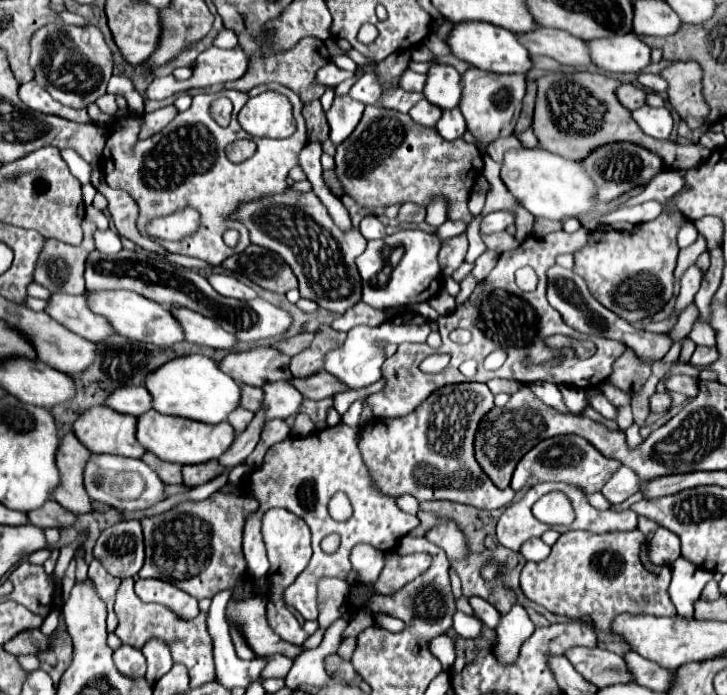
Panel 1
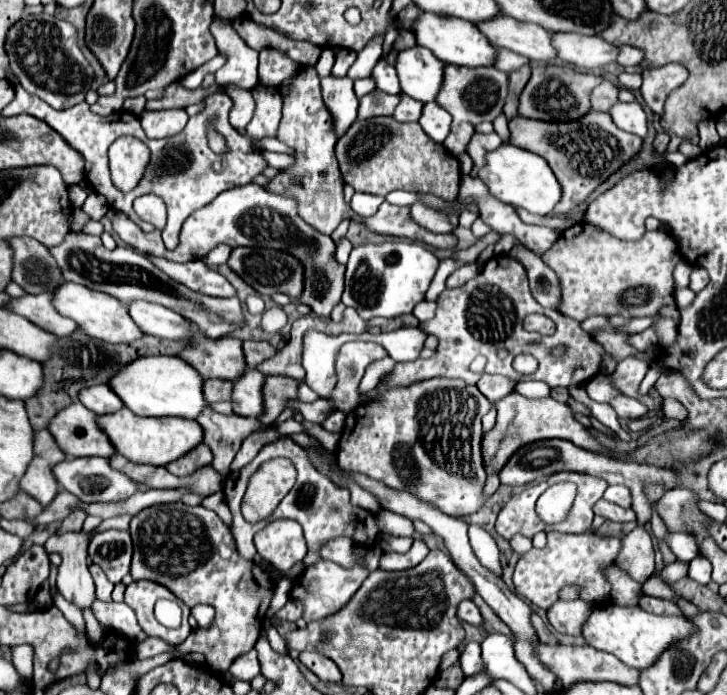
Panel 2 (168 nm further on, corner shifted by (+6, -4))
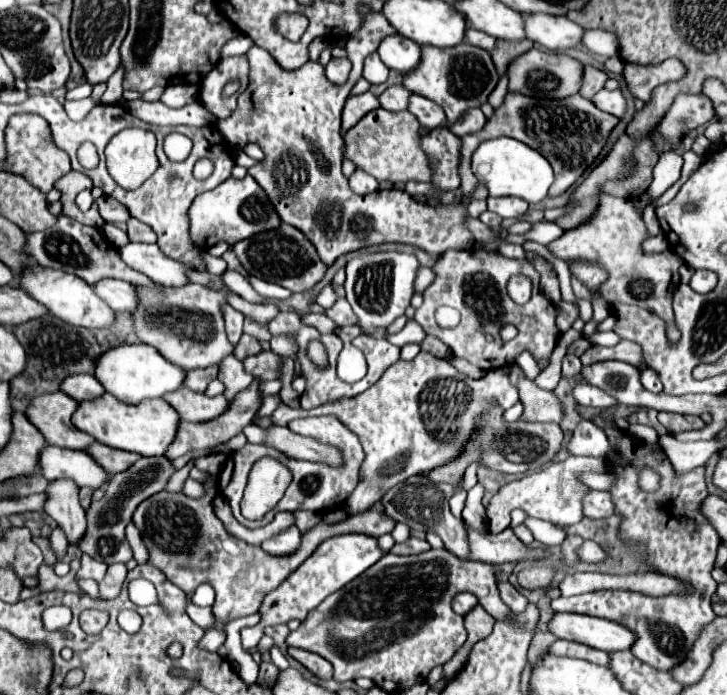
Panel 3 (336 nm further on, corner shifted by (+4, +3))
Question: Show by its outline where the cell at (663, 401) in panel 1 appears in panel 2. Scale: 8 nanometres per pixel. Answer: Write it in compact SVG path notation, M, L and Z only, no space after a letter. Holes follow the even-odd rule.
M625 395L617 397L617 401L613 401L613 407L615 407L619 419L625 419L625 421L643 419L649 415L649 409L645 403L641 405L641 401L637 401L633 397L625 397Z

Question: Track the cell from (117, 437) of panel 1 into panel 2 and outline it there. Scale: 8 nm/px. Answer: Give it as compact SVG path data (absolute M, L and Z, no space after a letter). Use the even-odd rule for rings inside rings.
M81 403L69 405L49 423L49 431L67 457L113 457L117 451L107 433L95 423L97 417Z

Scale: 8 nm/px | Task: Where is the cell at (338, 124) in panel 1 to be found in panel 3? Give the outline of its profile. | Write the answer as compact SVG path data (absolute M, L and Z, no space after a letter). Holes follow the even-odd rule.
M331 58L329 64L325 66L327 78L335 84L343 84L351 72L351 62L347 58Z

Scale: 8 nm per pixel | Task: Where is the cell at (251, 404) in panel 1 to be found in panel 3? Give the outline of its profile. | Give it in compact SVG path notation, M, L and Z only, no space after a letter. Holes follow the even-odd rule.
M209 366L209 368L195 368L195 370L187 370L185 372L185 380L183 386L191 388L193 392L205 392L207 384L211 380L217 378L217 366Z

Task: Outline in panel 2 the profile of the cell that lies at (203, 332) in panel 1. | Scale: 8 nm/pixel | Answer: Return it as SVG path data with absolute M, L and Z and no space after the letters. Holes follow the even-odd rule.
M135 301L129 305L129 313L133 321L143 329L147 335L155 335L161 339L171 341L191 341L191 323L175 313L173 309L167 309L163 305Z

